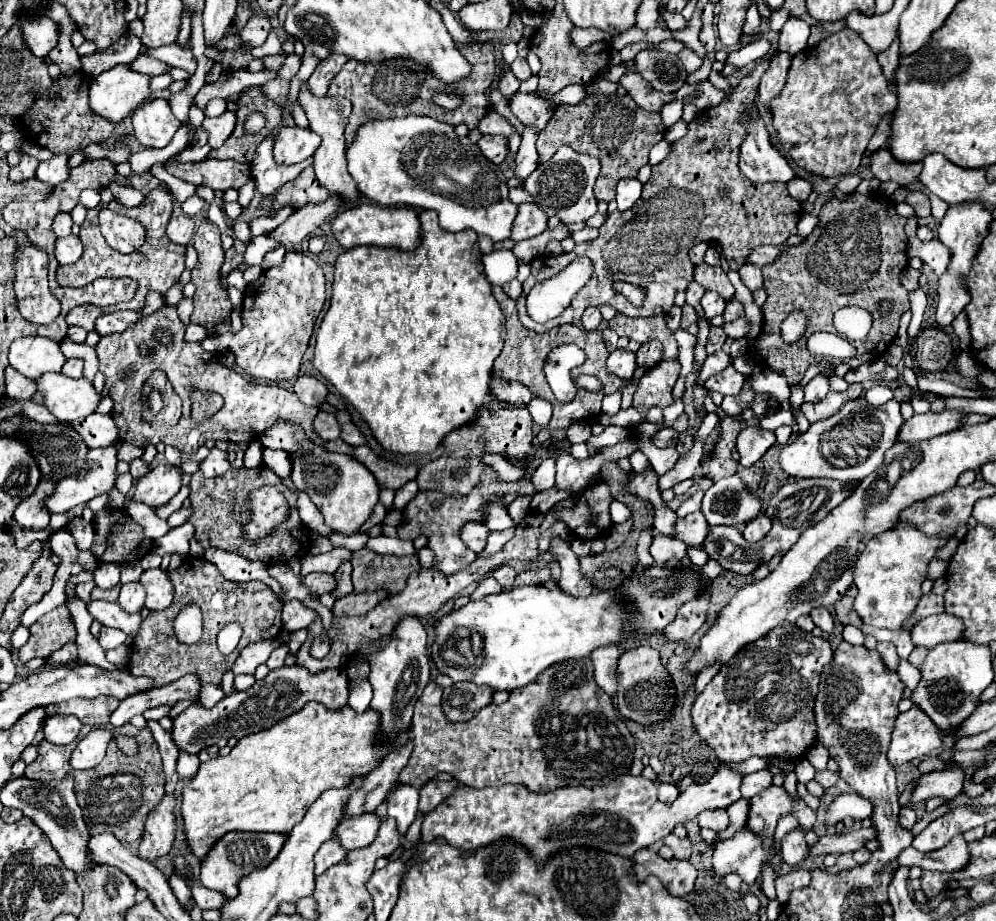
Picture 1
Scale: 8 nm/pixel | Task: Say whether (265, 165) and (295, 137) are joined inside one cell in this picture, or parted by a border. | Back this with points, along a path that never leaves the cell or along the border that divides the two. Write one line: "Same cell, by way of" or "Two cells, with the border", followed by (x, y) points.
Two cells, with the border (275, 134), (273, 156), (277, 164), (295, 165), (307, 160)

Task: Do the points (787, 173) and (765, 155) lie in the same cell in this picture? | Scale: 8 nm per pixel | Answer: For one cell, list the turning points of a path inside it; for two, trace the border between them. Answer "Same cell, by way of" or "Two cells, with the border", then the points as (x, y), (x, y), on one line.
Same cell, by way of (776, 162)

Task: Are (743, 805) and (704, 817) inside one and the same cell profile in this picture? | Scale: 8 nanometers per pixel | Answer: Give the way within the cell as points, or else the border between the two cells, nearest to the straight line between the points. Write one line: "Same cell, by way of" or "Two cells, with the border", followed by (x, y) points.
Two cells, with the border (716, 833), (720, 831), (725, 831), (725, 828), (728, 828), (729, 817), (727, 809)

